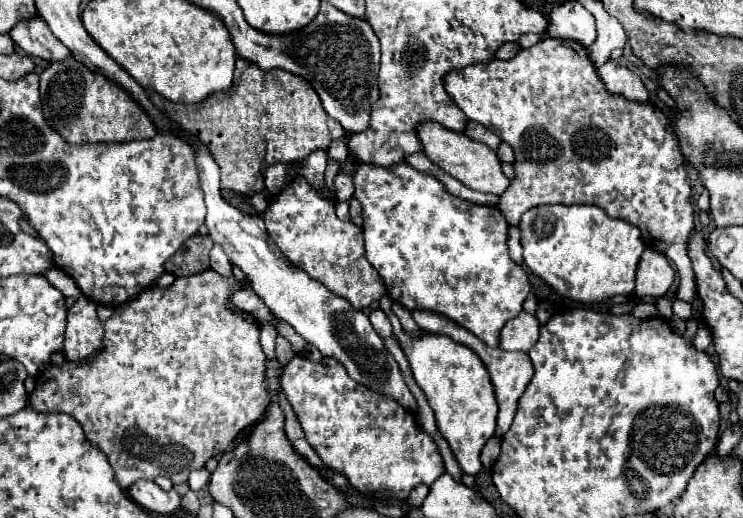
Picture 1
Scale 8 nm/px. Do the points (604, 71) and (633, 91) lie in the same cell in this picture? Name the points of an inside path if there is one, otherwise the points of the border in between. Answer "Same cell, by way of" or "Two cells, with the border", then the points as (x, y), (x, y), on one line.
Same cell, by way of (629, 87)

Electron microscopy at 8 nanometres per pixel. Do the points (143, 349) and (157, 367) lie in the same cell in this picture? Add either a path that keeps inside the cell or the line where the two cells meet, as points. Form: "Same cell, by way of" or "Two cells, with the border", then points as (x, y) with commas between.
Same cell, by way of (161, 366)

